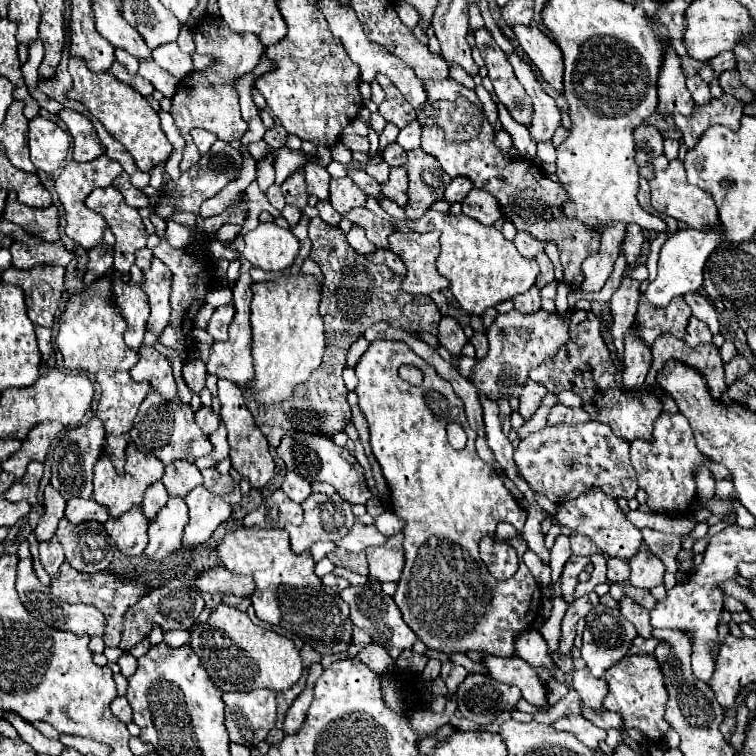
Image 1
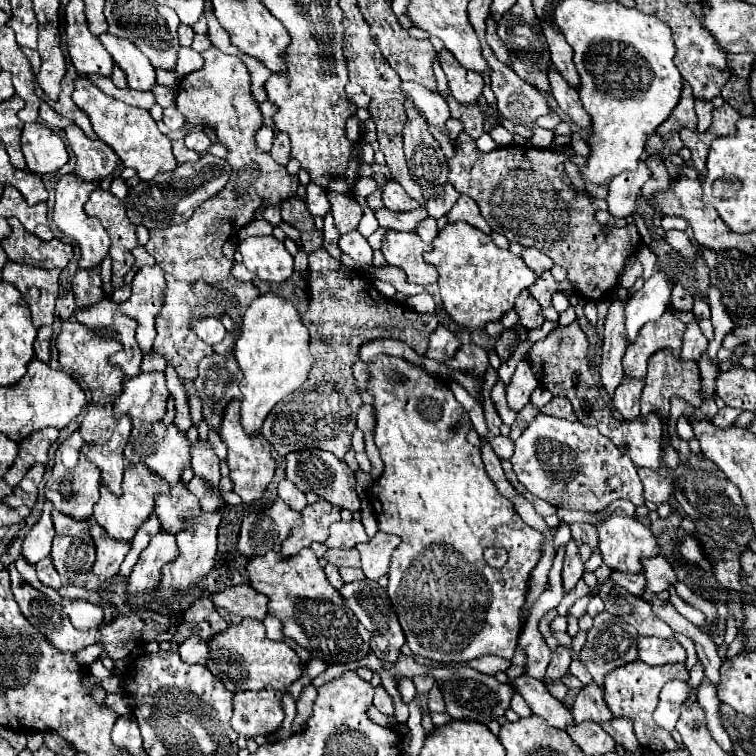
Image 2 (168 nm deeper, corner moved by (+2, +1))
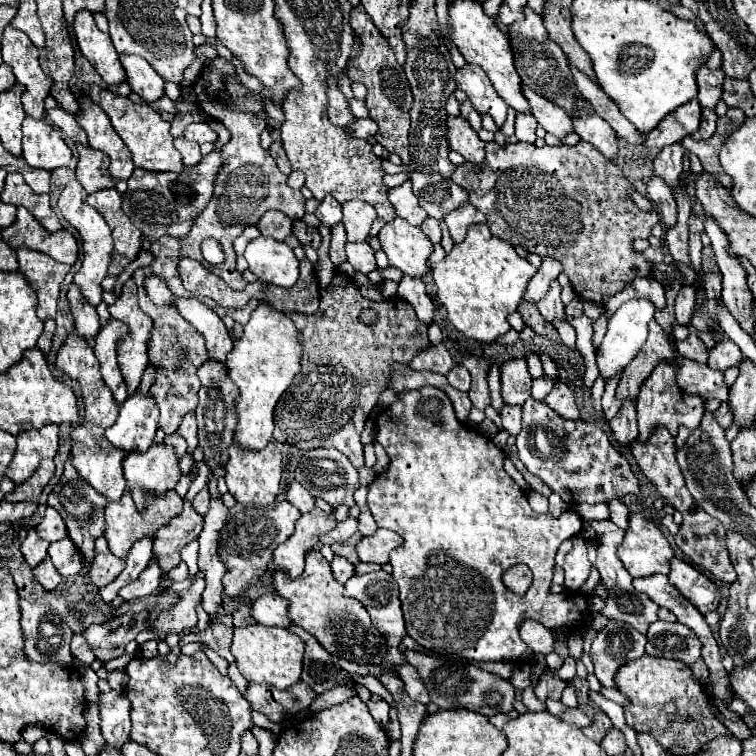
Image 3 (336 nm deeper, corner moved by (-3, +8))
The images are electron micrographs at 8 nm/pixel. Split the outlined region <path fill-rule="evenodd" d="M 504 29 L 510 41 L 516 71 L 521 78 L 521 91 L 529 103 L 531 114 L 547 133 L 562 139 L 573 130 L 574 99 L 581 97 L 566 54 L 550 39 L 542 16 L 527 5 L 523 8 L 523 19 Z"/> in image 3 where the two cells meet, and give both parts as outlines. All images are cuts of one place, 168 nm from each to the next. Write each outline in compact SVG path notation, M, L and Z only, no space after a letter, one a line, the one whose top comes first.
M526 5L523 8L523 19L513 22L513 25L504 29L510 41L515 68L520 75L521 83L543 98L547 98L547 101L554 102L554 105L563 108L569 117L573 117L574 99L581 97L581 94L574 83L569 60L562 48L550 39L542 16Z
M523 84L521 91L529 103L535 121L538 122L538 125L544 127L547 133L562 139L573 130L571 117L563 108L554 105L554 102L547 101L547 98L543 98Z

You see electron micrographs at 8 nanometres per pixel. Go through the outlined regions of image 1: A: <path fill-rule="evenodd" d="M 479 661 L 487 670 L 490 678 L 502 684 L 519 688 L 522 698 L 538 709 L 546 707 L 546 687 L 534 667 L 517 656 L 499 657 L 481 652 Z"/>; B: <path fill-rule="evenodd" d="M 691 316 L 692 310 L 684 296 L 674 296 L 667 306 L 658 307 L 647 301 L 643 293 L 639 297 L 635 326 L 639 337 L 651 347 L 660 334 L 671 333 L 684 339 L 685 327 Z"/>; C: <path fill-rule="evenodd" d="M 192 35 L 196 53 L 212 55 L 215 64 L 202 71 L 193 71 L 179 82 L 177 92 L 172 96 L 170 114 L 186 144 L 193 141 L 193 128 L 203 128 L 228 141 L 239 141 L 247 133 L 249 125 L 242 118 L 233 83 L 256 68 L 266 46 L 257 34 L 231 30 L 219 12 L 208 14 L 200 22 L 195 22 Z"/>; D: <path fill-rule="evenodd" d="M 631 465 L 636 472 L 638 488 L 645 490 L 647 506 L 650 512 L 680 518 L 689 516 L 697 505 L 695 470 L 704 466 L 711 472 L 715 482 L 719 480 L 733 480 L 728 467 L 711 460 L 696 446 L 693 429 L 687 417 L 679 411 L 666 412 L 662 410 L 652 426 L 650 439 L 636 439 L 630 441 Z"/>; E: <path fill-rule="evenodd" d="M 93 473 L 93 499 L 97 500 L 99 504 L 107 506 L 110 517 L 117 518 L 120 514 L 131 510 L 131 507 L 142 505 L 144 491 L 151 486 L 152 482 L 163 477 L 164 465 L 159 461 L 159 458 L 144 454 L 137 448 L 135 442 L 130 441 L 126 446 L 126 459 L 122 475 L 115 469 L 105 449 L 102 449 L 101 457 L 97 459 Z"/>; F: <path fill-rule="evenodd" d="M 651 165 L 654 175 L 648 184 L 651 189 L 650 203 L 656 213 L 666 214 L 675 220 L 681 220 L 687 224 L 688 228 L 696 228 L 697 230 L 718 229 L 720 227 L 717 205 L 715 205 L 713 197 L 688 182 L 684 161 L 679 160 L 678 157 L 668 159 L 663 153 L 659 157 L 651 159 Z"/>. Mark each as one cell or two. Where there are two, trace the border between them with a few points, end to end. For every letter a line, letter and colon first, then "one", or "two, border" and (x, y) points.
A: one
B: one
C: one
D: one
E: one
F: one

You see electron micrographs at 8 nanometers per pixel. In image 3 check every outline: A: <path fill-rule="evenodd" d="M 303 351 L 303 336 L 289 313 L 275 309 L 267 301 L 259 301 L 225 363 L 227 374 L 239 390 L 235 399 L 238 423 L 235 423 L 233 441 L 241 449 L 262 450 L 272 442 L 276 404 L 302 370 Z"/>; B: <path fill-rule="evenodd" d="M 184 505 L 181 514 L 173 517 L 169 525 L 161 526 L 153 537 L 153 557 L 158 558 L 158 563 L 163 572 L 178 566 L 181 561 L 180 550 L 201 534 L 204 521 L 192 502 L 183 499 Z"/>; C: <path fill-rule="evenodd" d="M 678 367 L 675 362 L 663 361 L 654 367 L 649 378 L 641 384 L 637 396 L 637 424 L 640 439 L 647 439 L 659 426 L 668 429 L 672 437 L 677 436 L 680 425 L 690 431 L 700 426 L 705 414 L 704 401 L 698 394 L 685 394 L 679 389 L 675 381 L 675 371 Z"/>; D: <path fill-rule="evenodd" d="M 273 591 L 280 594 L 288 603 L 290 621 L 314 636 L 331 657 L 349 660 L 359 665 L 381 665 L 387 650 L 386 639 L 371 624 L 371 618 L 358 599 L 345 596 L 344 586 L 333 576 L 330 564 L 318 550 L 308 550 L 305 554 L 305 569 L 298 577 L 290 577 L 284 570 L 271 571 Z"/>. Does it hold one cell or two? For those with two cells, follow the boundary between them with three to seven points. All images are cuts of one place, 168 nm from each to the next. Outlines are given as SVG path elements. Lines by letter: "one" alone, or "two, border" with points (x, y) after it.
A: one
B: one
C: one
D: one

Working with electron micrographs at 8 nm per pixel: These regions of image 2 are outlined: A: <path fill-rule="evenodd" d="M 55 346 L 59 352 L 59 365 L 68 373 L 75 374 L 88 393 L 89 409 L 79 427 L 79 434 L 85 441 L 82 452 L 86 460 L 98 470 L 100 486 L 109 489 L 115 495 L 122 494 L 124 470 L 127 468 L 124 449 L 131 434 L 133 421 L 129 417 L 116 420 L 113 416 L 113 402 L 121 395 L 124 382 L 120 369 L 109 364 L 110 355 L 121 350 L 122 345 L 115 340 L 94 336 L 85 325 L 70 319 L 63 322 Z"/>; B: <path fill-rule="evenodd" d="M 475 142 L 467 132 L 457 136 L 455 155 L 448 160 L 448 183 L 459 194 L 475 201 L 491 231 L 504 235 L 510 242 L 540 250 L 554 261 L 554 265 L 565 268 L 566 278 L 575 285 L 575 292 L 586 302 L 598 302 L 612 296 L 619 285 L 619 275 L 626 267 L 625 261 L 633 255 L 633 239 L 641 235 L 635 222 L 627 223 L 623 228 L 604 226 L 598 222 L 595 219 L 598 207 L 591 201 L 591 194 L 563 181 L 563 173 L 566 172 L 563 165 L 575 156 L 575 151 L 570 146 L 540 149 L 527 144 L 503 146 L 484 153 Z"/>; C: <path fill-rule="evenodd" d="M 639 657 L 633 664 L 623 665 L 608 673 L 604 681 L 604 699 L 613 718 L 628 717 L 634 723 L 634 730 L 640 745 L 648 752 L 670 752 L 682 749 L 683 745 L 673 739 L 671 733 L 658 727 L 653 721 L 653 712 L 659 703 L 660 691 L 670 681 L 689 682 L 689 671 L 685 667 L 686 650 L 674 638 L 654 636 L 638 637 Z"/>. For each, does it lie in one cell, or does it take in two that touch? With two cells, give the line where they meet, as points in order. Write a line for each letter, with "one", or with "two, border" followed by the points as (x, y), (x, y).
A: one
B: one
C: two, border (638, 659), (650, 665), (683, 662)

